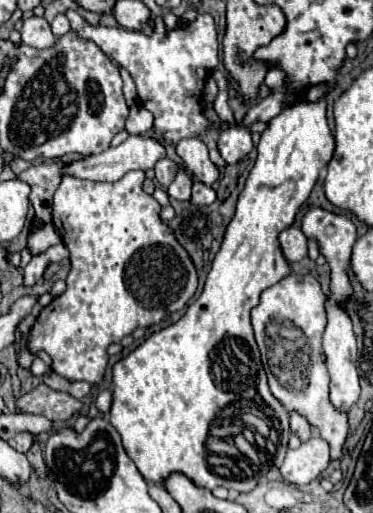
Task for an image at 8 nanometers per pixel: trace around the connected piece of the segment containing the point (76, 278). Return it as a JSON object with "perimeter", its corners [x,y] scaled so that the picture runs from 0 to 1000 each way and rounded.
{"perimeter":[[[357,331],[357,339],[335,339],[335,347],[303,355],[303,359],[287,359],[287,355],[244,355],[244,351],[212,351],[212,347],[174,347],[174,355],[164,355],[164,363],[153,366],[147,374],[147,398],[142,398],[142,437],[153,444],[153,452],[164,456],[169,464],[169,476],[185,483],[190,491],[190,530],[180,538],[180,565],[142,581],[142,589],[131,596],[121,596],[110,604],[110,612],[99,616],[94,624],[94,635],[83,643],[83,663],[78,663],[78,678],[88,686],[99,682],[121,682],[131,694],[137,694],[137,706],[142,706],[142,725],[190,741],[190,745],[206,745],[206,741],[228,741],[228,745],[244,745],[244,749],[265,749],[271,737],[276,737],[276,725],[282,725],[282,713],[287,713],[287,678],[292,671],[303,667],[324,667],[330,655],[346,655],[362,639],[394,639],[405,632],[421,632],[432,628],[448,612],[469,608],[469,604],[485,604],[507,581],[523,573],[528,565],[528,530],[523,530],[523,519],[507,503],[507,495],[496,495],[496,483],[464,464],[464,448],[453,448],[453,441],[426,425],[426,413],[432,413],[432,402],[421,398],[421,390],[399,378],[383,374],[378,359],[389,351],[389,335],[383,331]]]}

